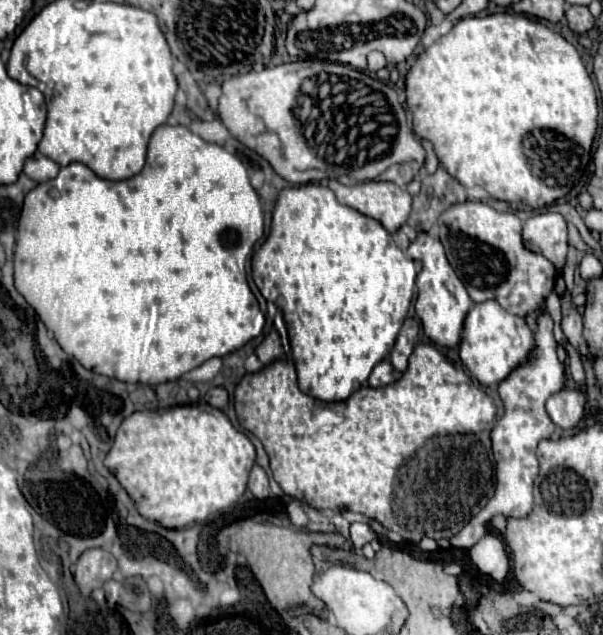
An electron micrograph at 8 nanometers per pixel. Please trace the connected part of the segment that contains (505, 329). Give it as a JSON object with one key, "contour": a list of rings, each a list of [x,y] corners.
{"contour":[[[496,300],[474,304],[474,308],[466,314],[460,338],[460,360],[464,362],[468,372],[484,386],[502,382],[534,346],[532,330],[528,328],[526,320],[510,314]]]}

